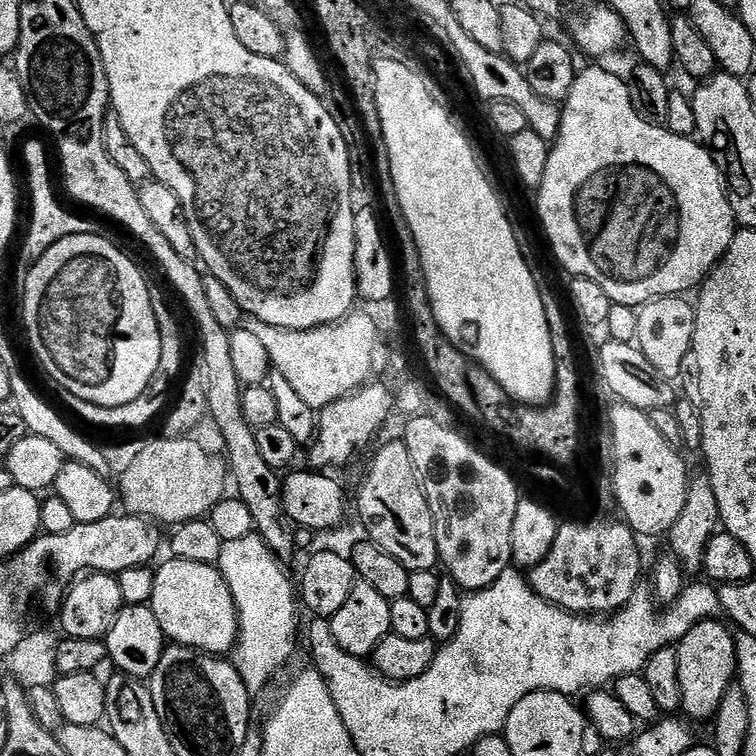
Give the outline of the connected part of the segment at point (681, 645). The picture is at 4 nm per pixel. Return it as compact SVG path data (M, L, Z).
M720 618L702 620L678 641L675 651L678 654L678 680L682 690L680 702L683 715L693 722L711 721L726 690L738 676L736 637L733 629Z

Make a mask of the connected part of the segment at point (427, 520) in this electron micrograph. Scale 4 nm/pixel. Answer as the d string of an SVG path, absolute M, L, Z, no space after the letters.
M403 439L384 442L380 446L356 500L360 520L368 531L365 532L367 539L375 541L387 553L398 558L398 562L402 562L409 572L434 570L439 565L434 518L426 502L420 475L410 458L410 450L406 450Z

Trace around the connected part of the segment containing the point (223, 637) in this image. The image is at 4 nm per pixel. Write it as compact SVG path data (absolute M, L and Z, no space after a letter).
M168 558L161 568L155 569L155 573L150 607L165 637L205 654L231 653L240 635L240 619L236 613L236 604L232 601L230 586L226 586L219 567Z

